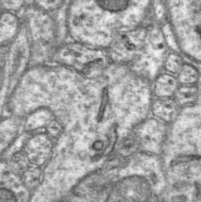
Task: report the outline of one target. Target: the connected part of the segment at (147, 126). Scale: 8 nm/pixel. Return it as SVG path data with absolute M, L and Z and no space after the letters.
M150 115L137 124L132 131L132 136L139 144L139 151L161 155L167 137L169 124Z

